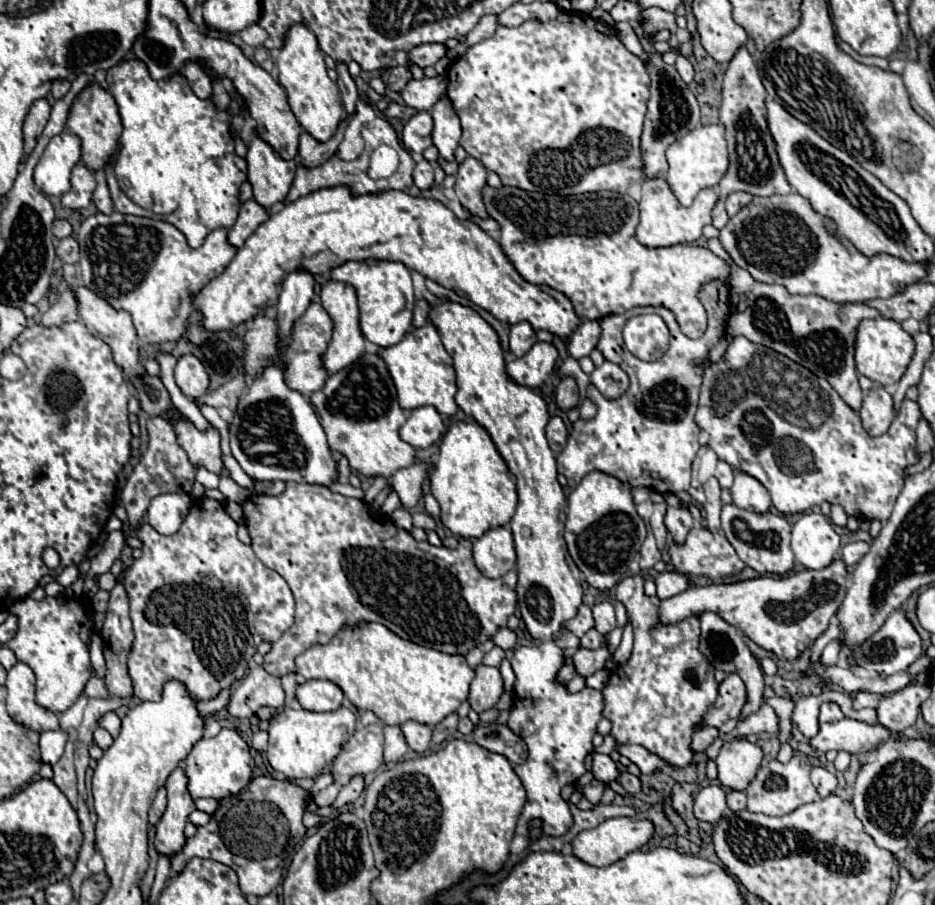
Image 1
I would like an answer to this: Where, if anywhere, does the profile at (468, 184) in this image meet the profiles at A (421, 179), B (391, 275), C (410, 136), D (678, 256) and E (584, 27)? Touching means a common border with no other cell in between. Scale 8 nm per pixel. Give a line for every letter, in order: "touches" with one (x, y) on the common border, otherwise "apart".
A: apart
B: apart
C: apart
D: touches (482, 202)
E: touches (478, 160)

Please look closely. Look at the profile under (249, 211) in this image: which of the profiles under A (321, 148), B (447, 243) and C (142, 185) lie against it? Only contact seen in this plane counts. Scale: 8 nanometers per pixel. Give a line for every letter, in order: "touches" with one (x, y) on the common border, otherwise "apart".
A: apart
B: touches (253, 232)
C: touches (236, 218)

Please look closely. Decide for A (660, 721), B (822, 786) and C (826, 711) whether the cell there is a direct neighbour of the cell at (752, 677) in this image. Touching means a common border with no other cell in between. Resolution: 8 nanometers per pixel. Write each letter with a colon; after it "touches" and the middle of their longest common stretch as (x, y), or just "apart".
A: touches (699, 647)
B: apart
C: apart

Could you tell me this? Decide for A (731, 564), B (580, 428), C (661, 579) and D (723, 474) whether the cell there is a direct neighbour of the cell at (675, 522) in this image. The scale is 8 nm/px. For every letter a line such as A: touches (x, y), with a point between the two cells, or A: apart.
A: touches (685, 538)
B: touches (673, 494)
C: apart
D: apart

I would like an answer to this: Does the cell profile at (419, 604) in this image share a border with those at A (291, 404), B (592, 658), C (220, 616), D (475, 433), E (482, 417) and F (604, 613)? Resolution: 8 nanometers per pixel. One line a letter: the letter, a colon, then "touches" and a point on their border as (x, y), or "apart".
A: touches (307, 483)
B: apart
C: touches (284, 581)
D: touches (466, 537)
E: touches (516, 586)
F: apart

